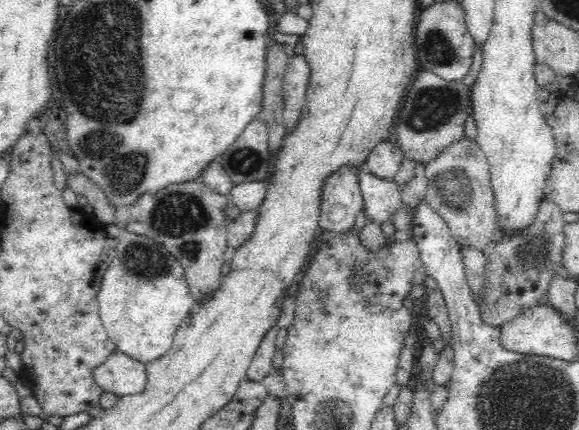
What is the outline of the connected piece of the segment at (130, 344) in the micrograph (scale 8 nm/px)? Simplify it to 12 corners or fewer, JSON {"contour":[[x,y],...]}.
{"contour":[[115,224],[97,294],[116,351],[173,346],[196,301],[185,267]]}

